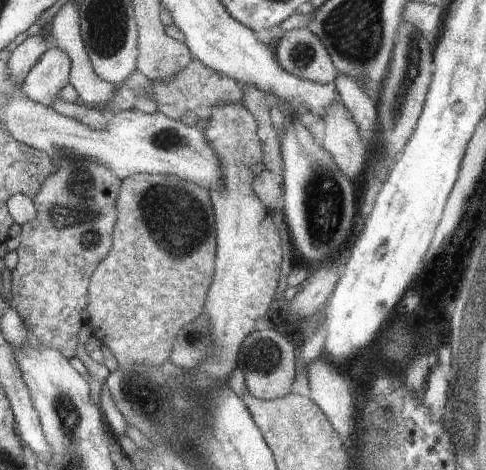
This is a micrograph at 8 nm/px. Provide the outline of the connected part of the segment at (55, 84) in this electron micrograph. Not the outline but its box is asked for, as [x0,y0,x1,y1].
[23,45,72,106]

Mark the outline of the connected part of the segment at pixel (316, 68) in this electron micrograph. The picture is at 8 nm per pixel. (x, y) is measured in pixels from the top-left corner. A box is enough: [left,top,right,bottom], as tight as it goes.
[274,28,336,84]

